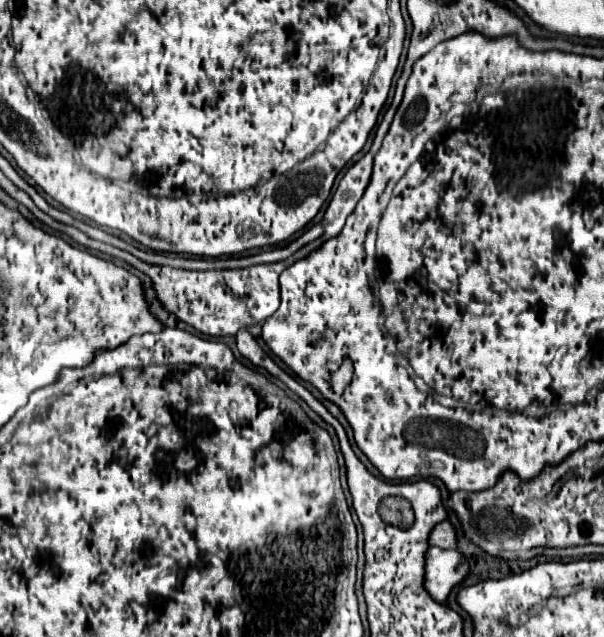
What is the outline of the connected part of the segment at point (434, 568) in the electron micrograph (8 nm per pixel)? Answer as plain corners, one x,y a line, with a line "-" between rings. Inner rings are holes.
433,546
427,552
425,588
435,600
447,602
451,590
461,584
467,574
469,562
459,550
441,550

